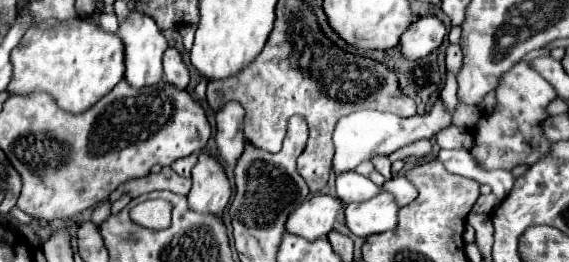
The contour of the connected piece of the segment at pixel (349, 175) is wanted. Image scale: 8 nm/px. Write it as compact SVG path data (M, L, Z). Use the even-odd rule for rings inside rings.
M343 172L335 180L335 190L337 196L349 204L349 202L363 202L367 198L373 198L375 194L379 194L381 188L357 172Z

